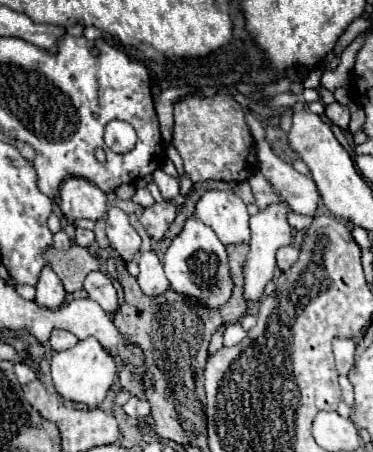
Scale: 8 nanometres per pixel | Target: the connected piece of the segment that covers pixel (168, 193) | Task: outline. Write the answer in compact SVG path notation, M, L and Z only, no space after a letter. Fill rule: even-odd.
M157 169L152 173L152 177L156 185L160 187L164 199L174 199L178 195L178 177L166 175L162 169Z

